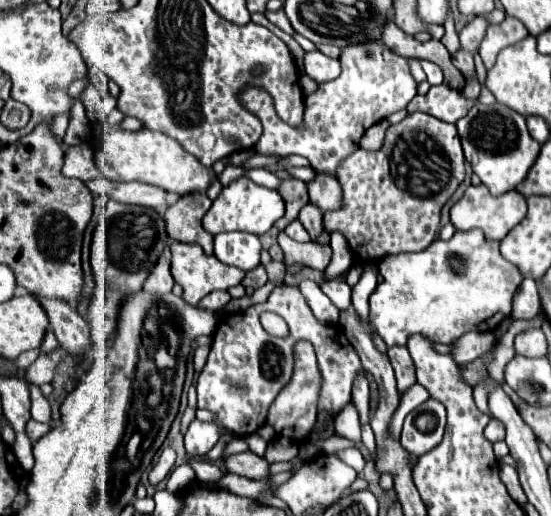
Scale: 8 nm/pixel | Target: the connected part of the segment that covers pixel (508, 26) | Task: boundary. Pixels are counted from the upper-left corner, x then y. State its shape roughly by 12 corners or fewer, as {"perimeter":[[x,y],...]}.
{"perimeter":[[514,17],[490,25],[480,57],[490,69],[504,47],[528,37],[526,27]]}

